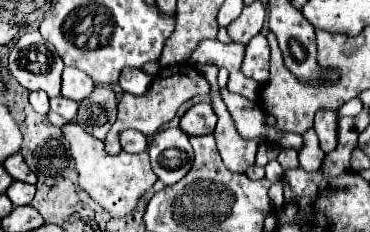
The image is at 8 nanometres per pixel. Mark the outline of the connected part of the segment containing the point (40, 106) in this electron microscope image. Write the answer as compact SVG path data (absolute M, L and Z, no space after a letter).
M30 92L30 104L34 106L34 110L36 112L40 112L40 114L48 114L48 110L50 110L50 104L48 104L48 96L46 96L46 92Z

